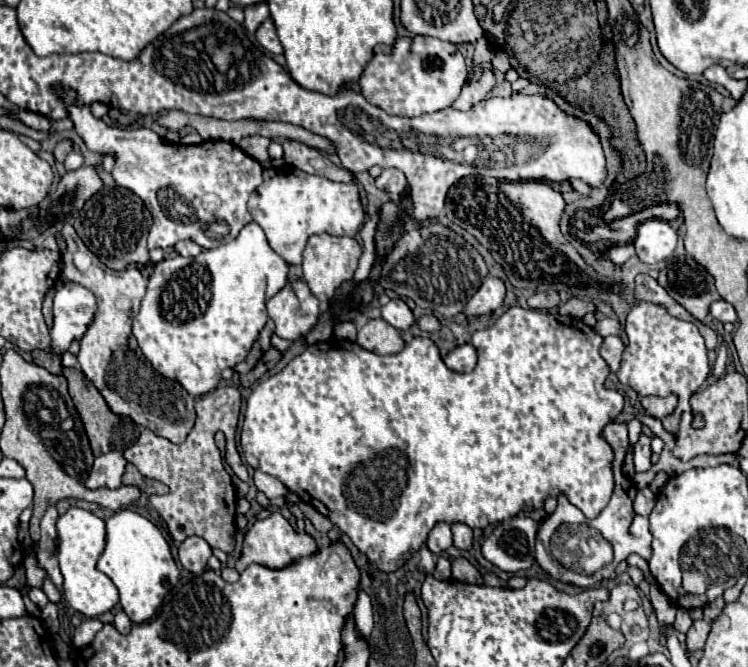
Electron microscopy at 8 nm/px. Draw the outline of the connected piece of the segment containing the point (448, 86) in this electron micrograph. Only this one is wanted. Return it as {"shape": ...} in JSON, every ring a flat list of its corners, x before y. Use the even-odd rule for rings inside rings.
{"shape":[[413,35,397,39,393,47,375,47,375,55,367,63,359,79,359,87,369,103,375,103,387,113,415,117,453,105,465,81,465,59,453,43,425,35]]}

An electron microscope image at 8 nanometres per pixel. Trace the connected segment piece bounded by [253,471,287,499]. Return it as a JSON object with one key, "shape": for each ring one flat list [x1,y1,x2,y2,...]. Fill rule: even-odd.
{"shape":[[257,471,253,479,255,479,257,489,263,491,269,499,275,499,275,497,281,497,281,495,287,493,287,487,285,487,283,483,279,483,279,481,277,481,275,477,271,477,271,475,263,475,261,471]]}

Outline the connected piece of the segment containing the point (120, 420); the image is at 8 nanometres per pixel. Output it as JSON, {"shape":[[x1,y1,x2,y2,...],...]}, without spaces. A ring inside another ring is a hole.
{"shape":[[63,369,63,375,69,383,69,395,81,415,81,421,85,425,85,431,87,431,87,437,89,437,89,443,93,447,93,455,99,457,103,453,107,453,109,449,113,451,125,451,131,443,135,443,135,439,139,437,139,427,127,419,127,417,117,417,109,407,107,403,103,401,101,395,97,395,97,389,89,383,85,383,85,375,79,371,79,369]]}

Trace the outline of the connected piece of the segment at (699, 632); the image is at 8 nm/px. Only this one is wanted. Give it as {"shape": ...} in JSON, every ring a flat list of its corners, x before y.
{"shape":[[705,619,693,621,691,629,687,631,687,649,689,649,689,651,703,649,709,631,711,631,711,623,709,623,709,621,705,621]]}

